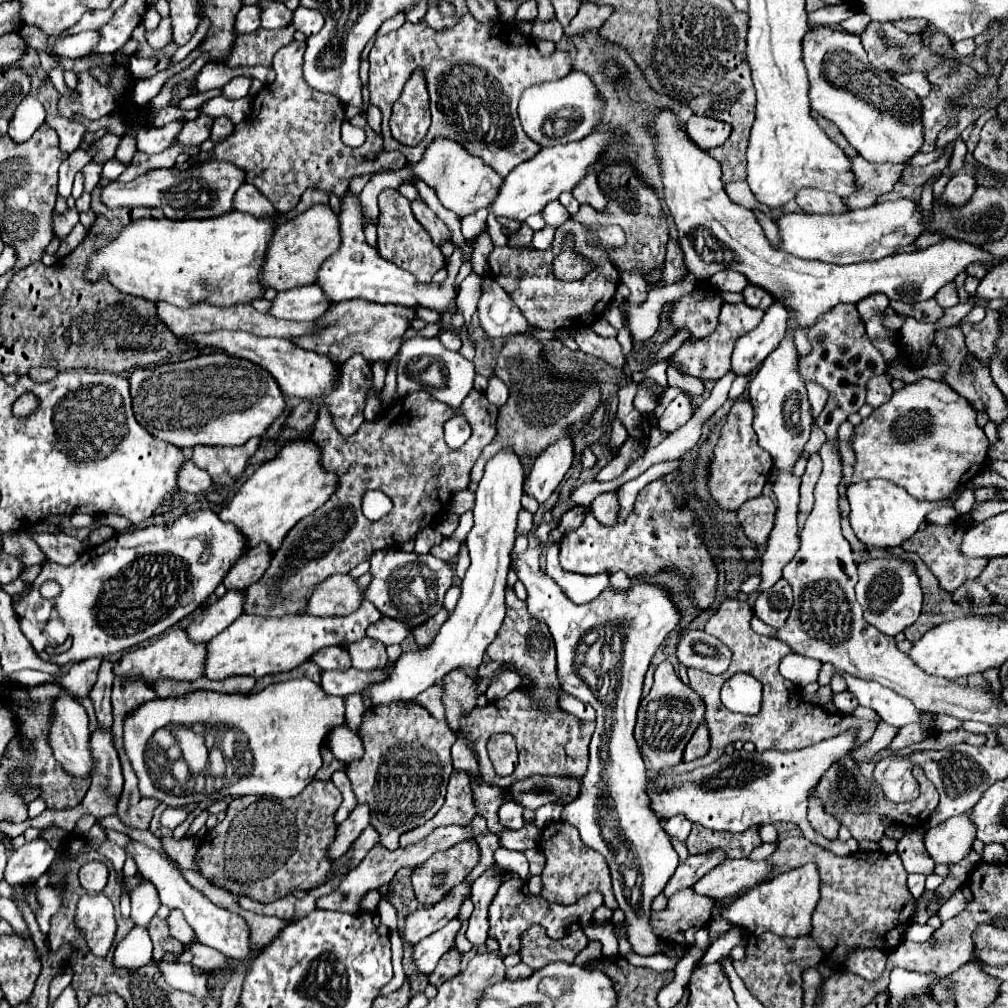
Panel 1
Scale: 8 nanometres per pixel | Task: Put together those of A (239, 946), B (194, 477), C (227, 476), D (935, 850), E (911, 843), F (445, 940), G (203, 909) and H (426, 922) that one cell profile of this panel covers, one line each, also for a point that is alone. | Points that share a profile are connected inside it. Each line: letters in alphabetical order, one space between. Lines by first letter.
A G
B
C
D
E
F
H

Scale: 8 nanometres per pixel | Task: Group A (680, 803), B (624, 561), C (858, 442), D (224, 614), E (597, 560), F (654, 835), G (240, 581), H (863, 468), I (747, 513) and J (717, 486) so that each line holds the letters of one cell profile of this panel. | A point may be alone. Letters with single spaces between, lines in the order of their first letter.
A
B E
C H
D
F
G
I
J

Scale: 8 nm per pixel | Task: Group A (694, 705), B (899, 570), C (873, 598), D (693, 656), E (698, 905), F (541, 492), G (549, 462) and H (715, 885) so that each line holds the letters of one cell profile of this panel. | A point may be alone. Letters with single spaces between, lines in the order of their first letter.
A
B C
D
E
F G
H

